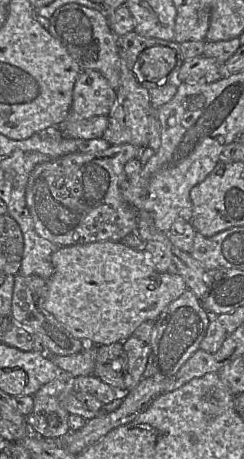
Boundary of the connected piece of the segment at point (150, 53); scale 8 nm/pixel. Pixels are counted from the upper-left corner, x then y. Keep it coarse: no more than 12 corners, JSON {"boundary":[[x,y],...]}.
{"boundary":[[156,45],[137,61],[145,79],[155,83],[174,70],[176,52]]}

